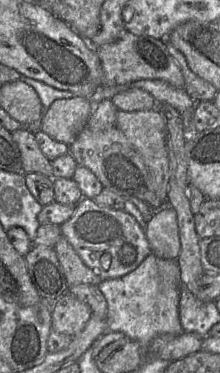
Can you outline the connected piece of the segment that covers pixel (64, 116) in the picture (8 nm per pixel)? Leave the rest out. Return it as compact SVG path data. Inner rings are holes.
M81 96L58 99L44 111L41 131L52 139L70 145L87 122L94 110L94 103Z

